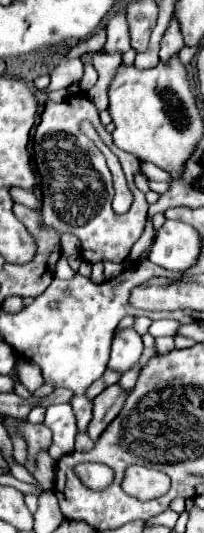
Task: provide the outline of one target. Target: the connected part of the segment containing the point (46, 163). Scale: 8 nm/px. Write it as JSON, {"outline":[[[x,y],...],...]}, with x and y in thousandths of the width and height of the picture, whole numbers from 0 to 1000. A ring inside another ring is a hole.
{"outline":[[[422,173],[333,176],[304,191],[225,188],[216,210],[196,218],[196,233],[176,236],[157,263],[157,311],[186,330],[186,353],[206,360],[206,409],[235,424],[284,435],[353,435],[392,447],[402,484],[441,495],[490,488],[608,492],[657,462],[657,454],[696,443],[716,424],[725,379],[716,368],[657,349],[657,330],[686,323],[686,300],[657,289],[627,289],[559,274],[559,289],[598,304],[598,315],[627,334],[627,349],[657,360],[657,383],[618,402],[569,402],[549,394],[549,334],[539,319],[510,304],[500,285],[461,274],[461,266],[402,251],[392,233],[431,225],[461,233],[480,251],[529,274],[559,274],[549,255],[520,248],[480,221],[480,206],[431,184]]]}

